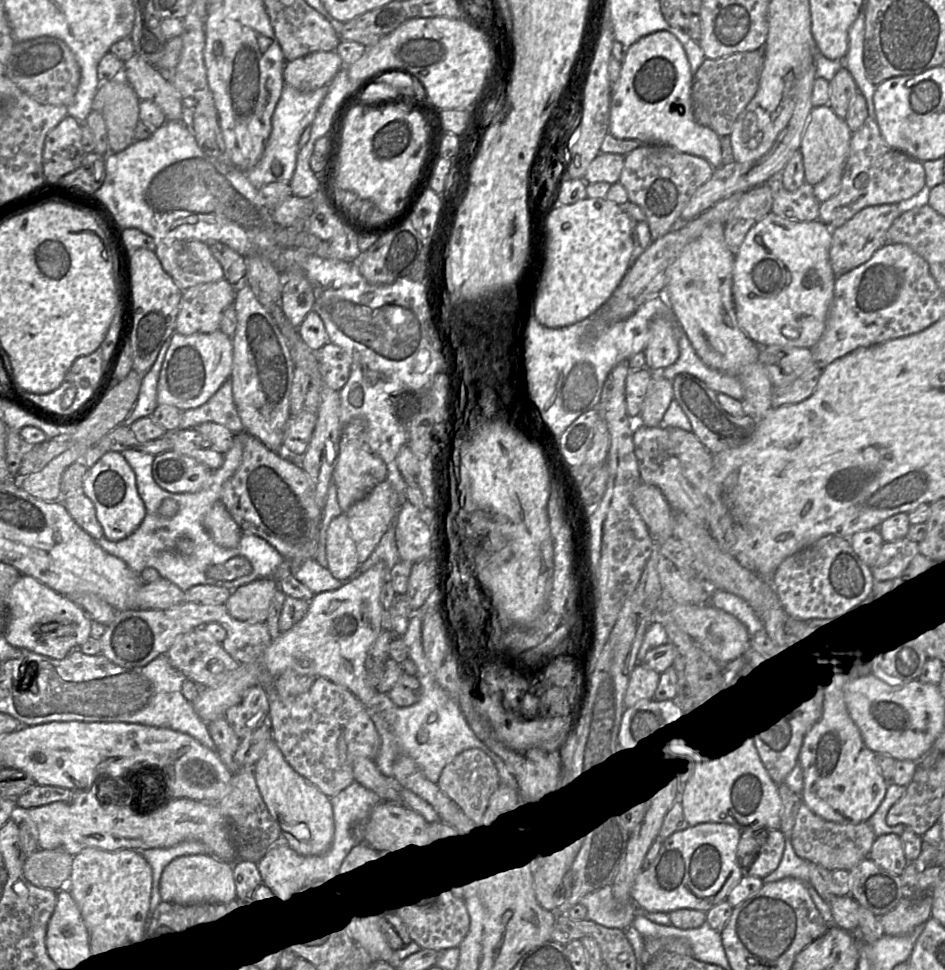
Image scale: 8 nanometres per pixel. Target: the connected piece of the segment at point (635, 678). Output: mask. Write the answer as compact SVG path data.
M638 662L634 668L624 696L625 708L631 707L643 699L654 698L661 674Z

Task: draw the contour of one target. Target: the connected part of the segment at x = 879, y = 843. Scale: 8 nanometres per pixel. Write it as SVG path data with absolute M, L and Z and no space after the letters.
M895 833L876 836L869 858L884 870L900 877L907 865L901 837Z

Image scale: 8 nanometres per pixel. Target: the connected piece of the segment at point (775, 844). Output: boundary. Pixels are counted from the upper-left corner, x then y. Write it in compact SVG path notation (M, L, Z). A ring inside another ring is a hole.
M767 829L768 837L755 857L752 865L741 865L743 875L764 878L773 872L779 865L784 849L785 835L780 830Z

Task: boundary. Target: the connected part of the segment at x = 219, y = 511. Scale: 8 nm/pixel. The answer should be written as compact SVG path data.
M221 500L215 502L203 518L203 524L213 541L224 548L239 544L242 530Z

